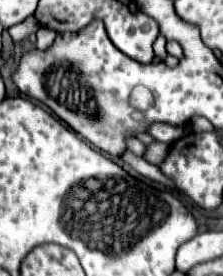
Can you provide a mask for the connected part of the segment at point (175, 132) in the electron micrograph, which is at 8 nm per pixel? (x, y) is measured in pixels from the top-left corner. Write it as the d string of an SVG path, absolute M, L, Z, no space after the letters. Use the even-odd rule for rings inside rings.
M156 124L154 128L150 128L148 134L154 136L158 142L170 144L170 142L176 142L178 138L182 138L184 128L170 128L170 124Z

